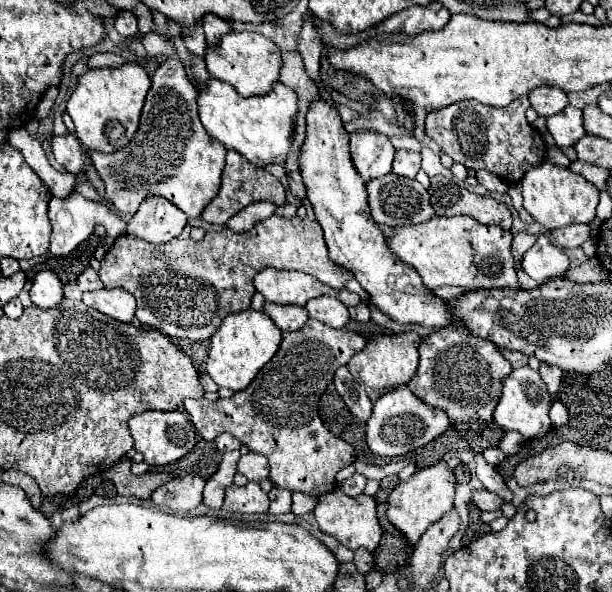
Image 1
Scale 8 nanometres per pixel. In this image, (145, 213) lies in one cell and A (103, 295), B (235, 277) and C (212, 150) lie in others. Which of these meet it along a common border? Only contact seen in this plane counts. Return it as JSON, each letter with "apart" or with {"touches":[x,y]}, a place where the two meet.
{"A":"apart","B":{"touches":[148,241]},"C":{"touches":[164,198]}}

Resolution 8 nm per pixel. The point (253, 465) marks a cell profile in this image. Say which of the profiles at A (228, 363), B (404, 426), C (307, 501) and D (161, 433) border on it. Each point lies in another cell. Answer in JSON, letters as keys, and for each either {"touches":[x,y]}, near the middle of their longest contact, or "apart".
{"A":"apart","B":"apart","C":"apart","D":"apart"}

